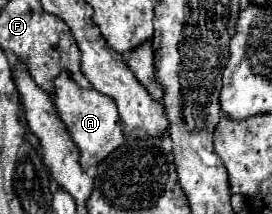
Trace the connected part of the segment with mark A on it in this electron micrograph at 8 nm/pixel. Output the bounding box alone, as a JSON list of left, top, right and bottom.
[53,70,125,168]

